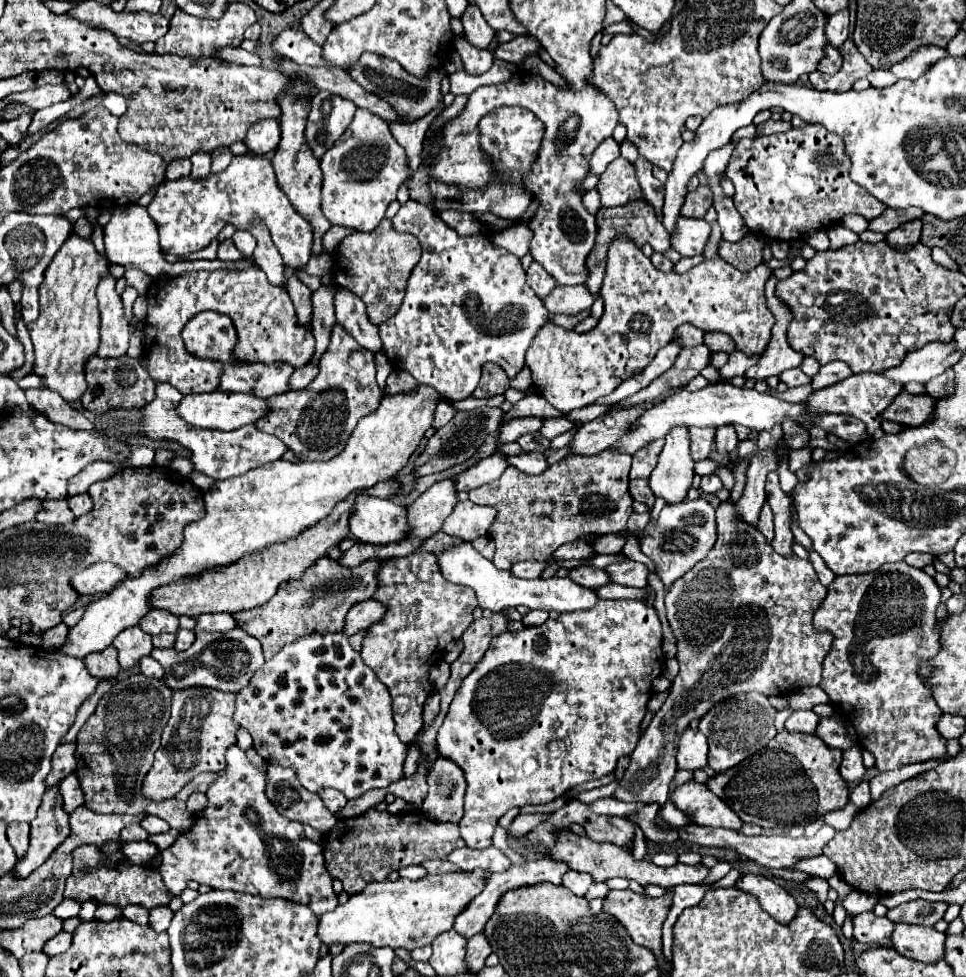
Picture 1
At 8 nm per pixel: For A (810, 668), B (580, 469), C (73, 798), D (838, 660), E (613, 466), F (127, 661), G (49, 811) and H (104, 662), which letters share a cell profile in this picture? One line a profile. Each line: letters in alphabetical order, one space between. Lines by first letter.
A
B E
C
D
F
G
H

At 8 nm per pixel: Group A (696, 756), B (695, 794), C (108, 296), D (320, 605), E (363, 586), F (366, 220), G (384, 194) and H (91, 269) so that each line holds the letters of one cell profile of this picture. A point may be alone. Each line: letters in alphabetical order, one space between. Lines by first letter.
A
B
C
D E
F G
H

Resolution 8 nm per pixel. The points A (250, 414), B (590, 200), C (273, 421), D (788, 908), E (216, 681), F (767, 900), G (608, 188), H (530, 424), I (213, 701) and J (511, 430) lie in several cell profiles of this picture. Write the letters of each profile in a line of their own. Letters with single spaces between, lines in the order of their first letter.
A
B
C
D F
E
G
H J
I

